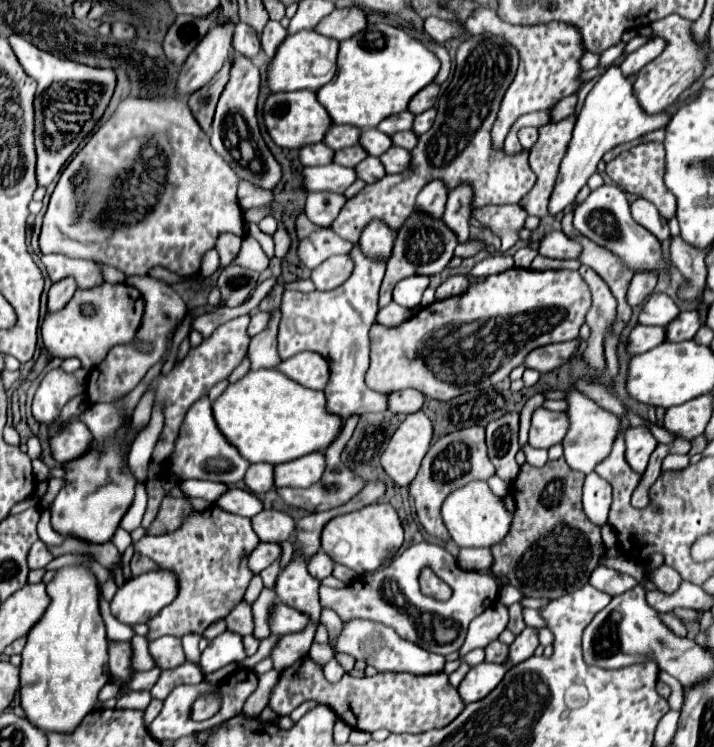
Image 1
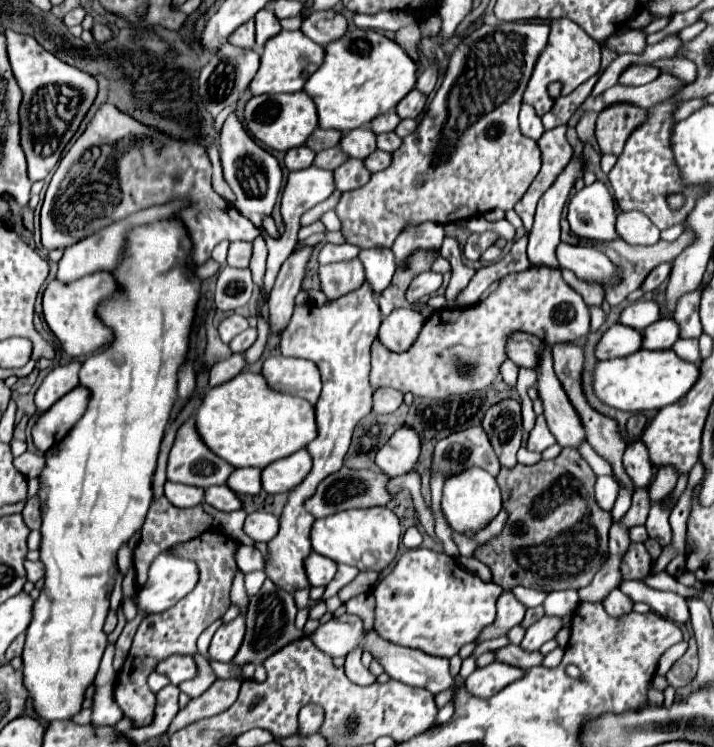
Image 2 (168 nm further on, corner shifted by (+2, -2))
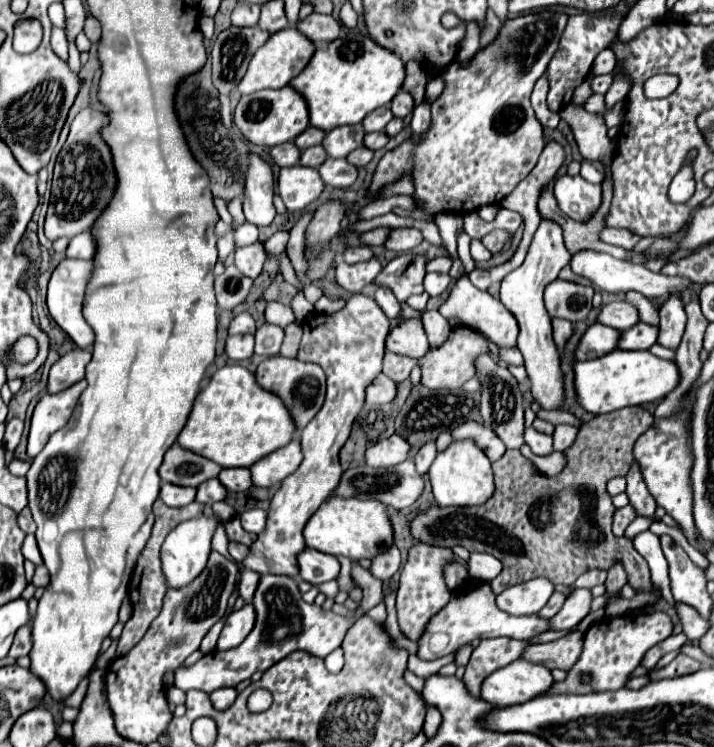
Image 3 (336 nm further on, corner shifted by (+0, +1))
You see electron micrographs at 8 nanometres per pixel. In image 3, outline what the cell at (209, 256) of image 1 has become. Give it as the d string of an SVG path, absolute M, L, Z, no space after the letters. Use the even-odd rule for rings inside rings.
M244 223L238 231L236 231L236 241L238 245L250 245L250 243L256 243L258 241L258 227L256 225L250 225L250 223Z

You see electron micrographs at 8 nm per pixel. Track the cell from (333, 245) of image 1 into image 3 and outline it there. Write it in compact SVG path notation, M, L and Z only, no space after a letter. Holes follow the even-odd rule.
M366 245L366 247L348 247L348 251L344 251L344 261L346 263L360 263L360 261L370 261L374 257L374 251Z

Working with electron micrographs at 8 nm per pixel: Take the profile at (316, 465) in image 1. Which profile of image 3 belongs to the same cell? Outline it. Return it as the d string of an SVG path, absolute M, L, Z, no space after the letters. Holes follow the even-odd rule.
M294 437L288 445L272 451L250 467L252 483L256 487L272 487L286 479L300 465L300 437Z

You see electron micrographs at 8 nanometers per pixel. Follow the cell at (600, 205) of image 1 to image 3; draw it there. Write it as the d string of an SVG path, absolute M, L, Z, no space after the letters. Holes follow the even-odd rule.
M562 175L554 181L554 197L568 217L586 223L602 203L602 187L584 181L580 175Z

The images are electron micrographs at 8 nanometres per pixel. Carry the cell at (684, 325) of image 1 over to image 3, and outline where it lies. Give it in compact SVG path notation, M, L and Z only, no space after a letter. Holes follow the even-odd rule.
M636 323L628 331L620 333L618 339L618 349L650 349L658 339L658 327L646 325L646 323Z

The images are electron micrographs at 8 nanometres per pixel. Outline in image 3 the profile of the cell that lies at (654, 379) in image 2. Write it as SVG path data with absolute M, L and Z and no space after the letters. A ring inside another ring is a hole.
M616 349L598 359L574 363L574 389L578 405L594 415L664 399L672 389L676 389L676 383L680 383L676 363L658 359L650 351Z

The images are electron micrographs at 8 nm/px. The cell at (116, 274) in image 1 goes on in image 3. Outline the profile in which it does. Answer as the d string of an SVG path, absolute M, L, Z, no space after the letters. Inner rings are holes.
M88 231L76 235L70 239L70 245L66 249L66 257L72 257L72 259L92 259L94 257L94 251L96 251L96 245L94 245L94 239Z

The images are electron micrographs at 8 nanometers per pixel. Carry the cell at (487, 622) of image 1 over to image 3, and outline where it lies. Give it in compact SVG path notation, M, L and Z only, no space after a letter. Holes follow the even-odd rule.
M546 577L520 583L496 595L496 605L510 615L532 615L538 613L554 593L554 583Z

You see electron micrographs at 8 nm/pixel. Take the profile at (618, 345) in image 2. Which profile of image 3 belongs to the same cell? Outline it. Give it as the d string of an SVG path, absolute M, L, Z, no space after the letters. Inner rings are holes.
M594 323L590 325L576 351L574 351L574 359L576 361L586 361L586 359L596 359L608 351L614 351L616 349L616 337L620 337L620 331L612 331L610 327L604 327L600 323Z

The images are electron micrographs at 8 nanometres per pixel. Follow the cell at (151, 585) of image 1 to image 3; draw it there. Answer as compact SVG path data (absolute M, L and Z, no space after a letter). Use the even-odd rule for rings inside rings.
M200 515L194 519L188 519L180 525L174 527L172 533L168 533L164 545L162 545L162 567L164 567L164 575L168 579L168 587L184 587L188 585L192 579L196 579L196 575L200 575L200 571L204 571L208 555L210 555L210 543L214 537L216 527L220 525L220 517L214 515Z

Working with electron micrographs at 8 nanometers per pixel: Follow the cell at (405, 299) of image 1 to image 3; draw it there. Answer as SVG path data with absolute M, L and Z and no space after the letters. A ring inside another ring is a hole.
M428 273L424 279L424 289L430 297L436 297L440 293L444 293L450 285L450 275L448 273Z

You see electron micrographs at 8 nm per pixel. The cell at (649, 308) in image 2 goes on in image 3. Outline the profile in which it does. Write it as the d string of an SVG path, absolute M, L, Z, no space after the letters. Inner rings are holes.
M614 301L614 303L602 305L602 309L596 315L596 323L602 323L616 331L626 331L628 327L638 323L638 311L624 301Z

